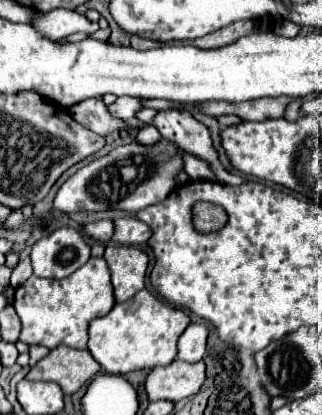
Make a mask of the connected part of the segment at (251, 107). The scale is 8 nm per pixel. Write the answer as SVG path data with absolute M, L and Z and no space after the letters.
M282 96L282 98L256 98L250 102L208 102L196 106L198 112L208 116L222 116L222 114L234 114L242 120L266 120L266 118L280 118L286 112L286 106L294 98Z

